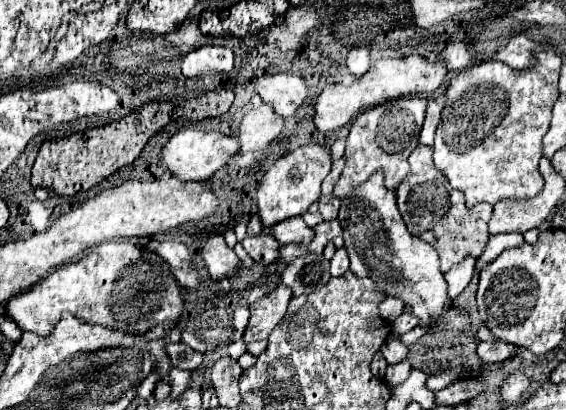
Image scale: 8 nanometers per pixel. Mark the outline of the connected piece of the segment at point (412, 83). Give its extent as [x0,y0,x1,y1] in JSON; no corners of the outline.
[315,56,447,132]

